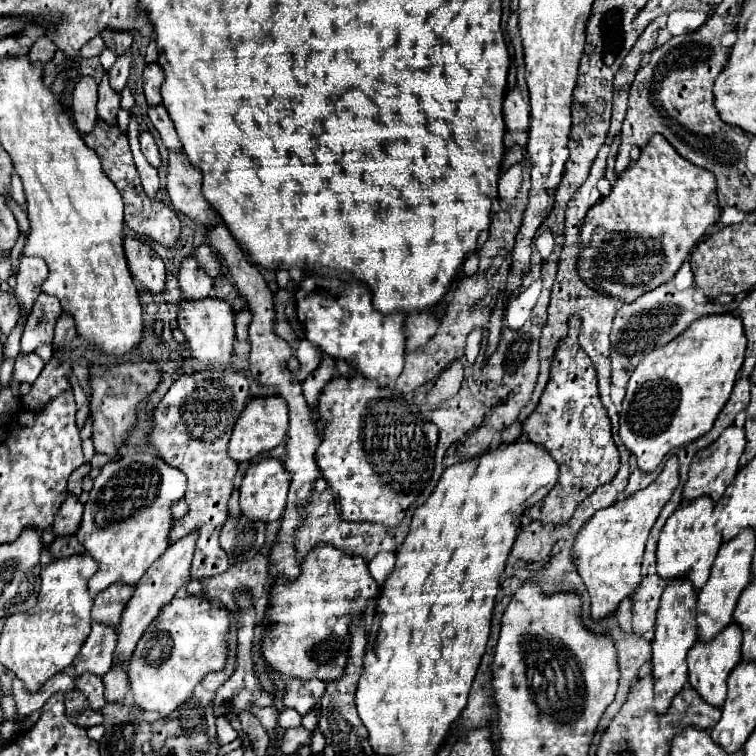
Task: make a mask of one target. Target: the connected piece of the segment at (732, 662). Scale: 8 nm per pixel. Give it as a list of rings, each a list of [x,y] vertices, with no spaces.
[[[730,623],[714,641],[710,643],[702,643],[698,641],[690,651],[688,651],[688,683],[694,691],[698,691],[698,695],[702,695],[702,699],[714,707],[722,707],[726,701],[726,679],[730,675],[730,671],[738,665],[740,657],[740,641],[742,641],[742,633],[738,629],[738,625]]]

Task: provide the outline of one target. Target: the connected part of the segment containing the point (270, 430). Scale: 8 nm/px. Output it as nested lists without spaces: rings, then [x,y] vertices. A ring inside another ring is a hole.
[[[270,395],[270,397],[256,397],[250,403],[246,403],[244,411],[240,413],[236,425],[234,425],[234,433],[230,437],[230,449],[228,455],[236,461],[252,461],[256,455],[260,455],[262,451],[272,451],[274,447],[278,447],[286,435],[288,429],[288,409],[286,409],[286,401],[282,401],[282,397],[278,395]]]

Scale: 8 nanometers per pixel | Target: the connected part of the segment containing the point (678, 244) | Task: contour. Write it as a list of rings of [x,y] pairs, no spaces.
[[[652,135],[642,147],[640,159],[618,177],[610,195],[586,215],[578,275],[598,293],[632,303],[670,281],[688,259],[696,241],[718,219],[716,177],[678,157],[664,137]]]

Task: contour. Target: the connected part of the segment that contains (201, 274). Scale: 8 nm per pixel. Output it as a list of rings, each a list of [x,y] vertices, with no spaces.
[[[190,255],[182,261],[180,273],[178,273],[180,289],[186,299],[202,299],[212,291],[212,279],[206,275],[206,271],[196,263],[196,259]]]

